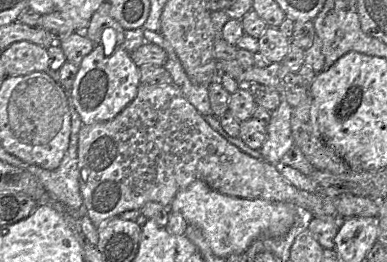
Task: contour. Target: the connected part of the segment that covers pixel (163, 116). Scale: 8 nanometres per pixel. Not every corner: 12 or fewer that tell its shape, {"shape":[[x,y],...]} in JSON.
{"shape":[[170,84],[78,135],[98,228],[196,180],[332,217],[230,143]]}

